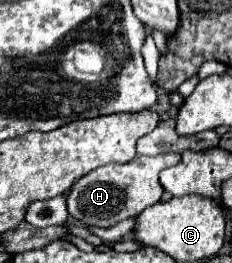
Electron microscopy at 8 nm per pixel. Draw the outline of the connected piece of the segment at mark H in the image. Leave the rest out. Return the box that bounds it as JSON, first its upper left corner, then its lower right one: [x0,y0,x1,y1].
[67,152,181,226]

